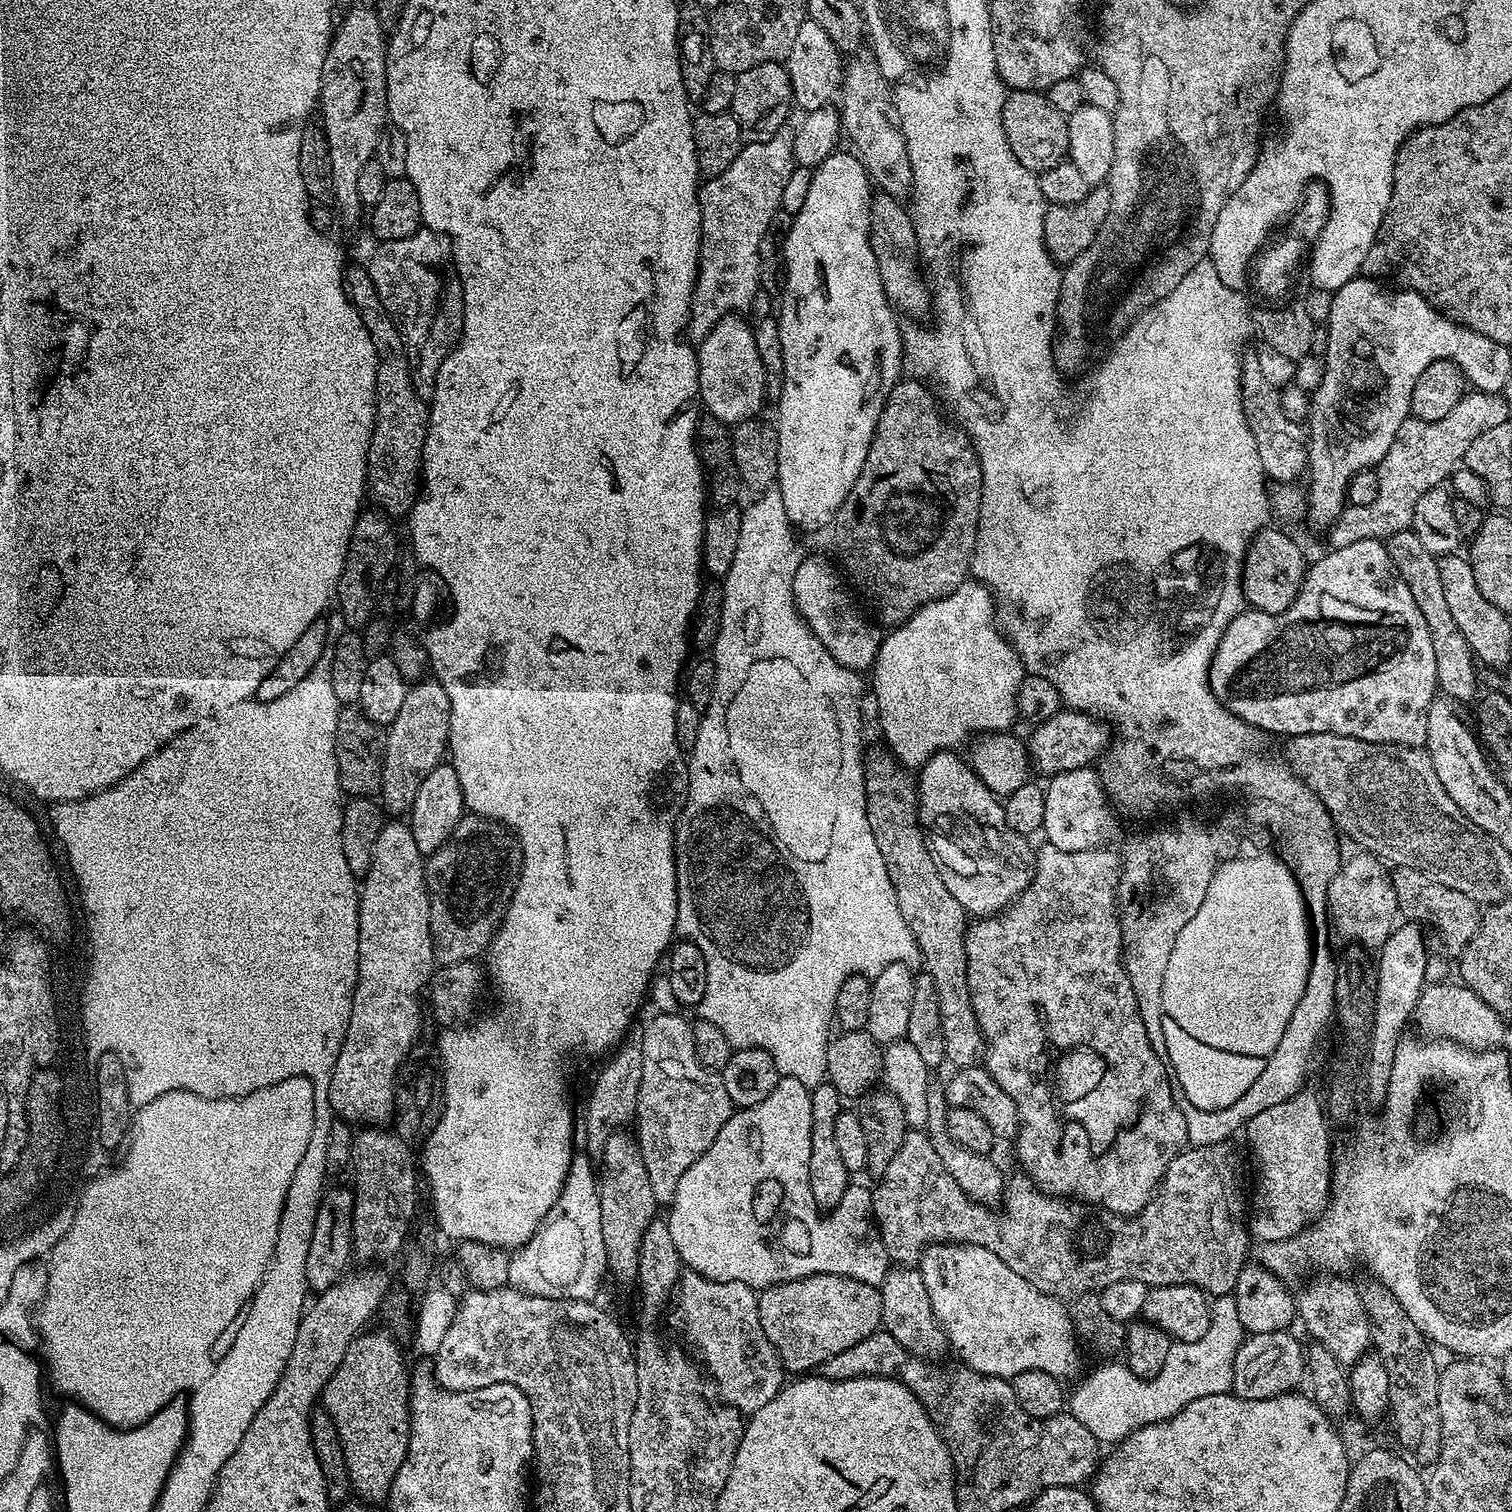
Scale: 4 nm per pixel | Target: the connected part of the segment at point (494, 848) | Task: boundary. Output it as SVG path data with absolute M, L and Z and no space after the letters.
M475 814L464 815L458 822L456 833L425 859L424 881L430 898L430 934L437 965L457 964L463 960L475 961L485 955L488 945L492 943L492 935L502 922L514 894L523 861L520 841L504 825L487 816Z

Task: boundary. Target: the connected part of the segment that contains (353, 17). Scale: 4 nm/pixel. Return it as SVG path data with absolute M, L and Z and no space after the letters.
M360 6L353 7L352 13L342 22L342 26L338 30L338 34L332 37L332 46L330 49L330 68L331 72L325 75L324 81L320 83L320 99L318 101L319 115L324 115L324 132L328 135L326 146L332 151L332 156L336 156L336 188L340 188L340 196L347 196L348 198L356 196L356 183L358 182L358 174L362 170L362 166L366 166L376 155L376 143L380 137L381 132L386 127L388 120L388 99L386 98L386 62L384 57L386 55L386 28L377 19L375 11L369 7L360 8Z

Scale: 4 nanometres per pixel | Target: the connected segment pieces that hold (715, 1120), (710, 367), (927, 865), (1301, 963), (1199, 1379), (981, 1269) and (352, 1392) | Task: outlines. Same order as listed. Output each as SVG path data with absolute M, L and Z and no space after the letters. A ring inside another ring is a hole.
M664 1012L656 1016L638 1036L642 1048L642 1084L638 1091L637 1112L634 1121L634 1135L640 1144L640 1153L646 1166L646 1174L650 1174L650 1190L654 1190L657 1205L671 1205L674 1194L678 1190L678 1181L682 1174L710 1150L714 1138L726 1126L732 1116L734 1106L730 1102L730 1094L726 1094L726 1086L722 1082L719 1071L710 1069L698 1058L694 1044L692 1024L672 1012Z
M733 314L719 320L714 330L699 341L696 353L701 405L707 415L729 426L757 419L764 408L764 400L769 399L768 375L758 354L756 334L753 325L747 324L744 318Z
M880 748L864 756L870 830L874 834L874 842L878 842L878 850L882 850L882 862L886 862L890 882L898 898L898 910L902 910L902 918L906 918L906 926L910 926L910 934L914 934L916 939L923 971L934 978L934 986L938 989L942 1038L946 1038L945 1061L956 1068L970 1068L981 1059L982 1037L966 978L964 933L968 930L969 921L958 898L946 890L946 882L942 882L938 866L934 866L928 839L920 824L918 784L913 773L905 770L891 752Z
M1263 856L1263 858L1258 860L1239 860L1234 864L1228 864L1228 867L1226 868L1220 867L1219 870L1220 874L1219 876L1216 876L1216 880L1213 880L1212 889L1208 892L1208 898L1204 902L1204 906L1200 909L1199 916L1196 916L1196 920L1192 920L1191 924L1188 924L1188 926L1184 928L1183 935L1180 935L1179 943L1176 944L1175 952L1170 954L1170 962L1168 962L1167 973L1163 979L1163 995L1160 999L1160 1003L1166 1006L1166 1014L1168 1015L1169 1021L1171 1021L1172 1024L1180 1026L1186 1034L1190 1034L1191 1037L1196 1039L1199 1043L1215 1044L1217 1046L1222 1046L1231 1052L1237 1051L1238 1046L1252 1046L1248 1044L1268 1044L1267 1047L1269 1049L1274 1049L1278 1046L1278 1042L1282 1042L1282 1034L1286 1030L1286 1022L1290 1022L1290 1014L1292 1014L1295 1007L1298 1006L1299 999L1302 998L1303 992L1310 988L1309 972L1312 964L1314 936L1310 931L1309 915L1306 911L1304 898L1300 892L1298 881L1296 881L1287 865L1280 867L1280 864L1278 864L1274 859L1269 859L1269 856ZM1220 876L1240 876L1240 908L1228 908L1228 900L1224 900L1224 908L1220 908Z
M1231 1295L1215 1297L1211 1306L1210 1326L1206 1334L1194 1342L1173 1342L1158 1374L1133 1379L1132 1388L1124 1388L1125 1365L1104 1364L1097 1372L1090 1373L1073 1392L1071 1389L1066 1400L1070 1415L1078 1418L1078 1422L1082 1422L1082 1426L1086 1426L1101 1445L1112 1446L1142 1426L1150 1426L1178 1414L1178 1410L1194 1402L1194 1398L1231 1393L1234 1354L1238 1354L1240 1344L1246 1339L1246 1331L1239 1321Z
M929 1244L918 1267L949 1345L967 1367L1007 1381L1022 1370L1042 1370L1057 1378L1079 1370L1077 1329L1065 1301L1030 1286L998 1254L973 1244Z
M397 1345L394 1348L347 1348L346 1357L343 1358L342 1366L338 1368L335 1374L332 1376L330 1382L327 1384L324 1395L322 1397L322 1406L324 1404L327 1412L332 1418L336 1434L340 1440L340 1448L338 1448L339 1455L344 1457L346 1462L346 1470L348 1471L348 1477L352 1483L351 1491L355 1493L357 1497L363 1503L371 1504L373 1506L383 1505L388 1498L388 1492L392 1489L392 1483L394 1478L398 1474L398 1470L402 1466L402 1462L408 1457L409 1448L409 1410L408 1410L408 1398L410 1395L410 1374L408 1369L404 1366L404 1360L402 1355L404 1354L401 1345Z

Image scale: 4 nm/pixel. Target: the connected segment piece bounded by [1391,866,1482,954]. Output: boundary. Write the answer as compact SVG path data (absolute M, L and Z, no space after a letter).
M1397 867L1391 873L1392 885L1396 891L1396 897L1400 903L1400 912L1408 915L1408 918L1416 918L1420 912L1420 916L1424 920L1432 923L1434 931L1440 935L1440 944L1448 952L1459 954L1464 951L1464 947L1470 942L1470 938L1474 938L1474 934L1480 925L1481 909L1471 900L1466 898L1466 894L1462 894L1458 890L1454 890L1450 886L1442 886L1442 882L1433 880L1424 872L1420 872L1417 868Z

